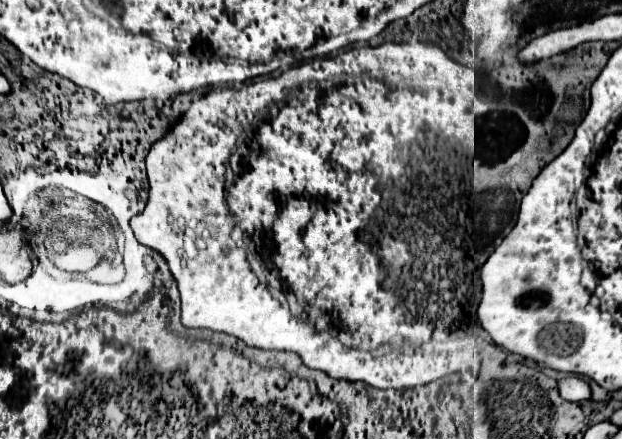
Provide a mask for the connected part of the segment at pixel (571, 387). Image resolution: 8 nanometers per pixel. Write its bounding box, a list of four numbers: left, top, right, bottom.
[559,377,591,401]

